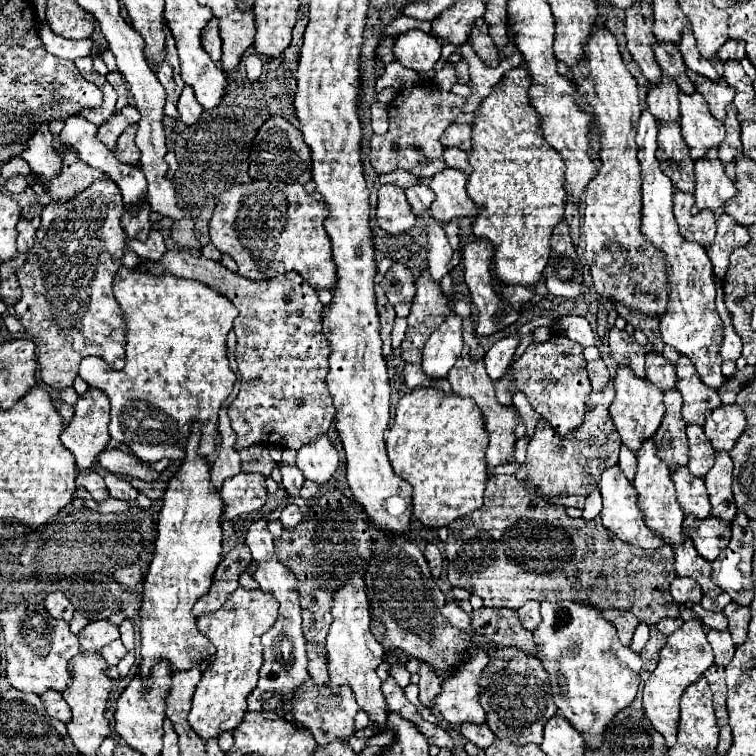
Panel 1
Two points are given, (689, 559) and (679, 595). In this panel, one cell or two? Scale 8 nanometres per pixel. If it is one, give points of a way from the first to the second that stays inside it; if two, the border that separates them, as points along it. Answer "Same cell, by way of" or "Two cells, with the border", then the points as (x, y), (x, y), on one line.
Two cells, with the border (678, 576), (694, 579), (701, 586), (704, 596)

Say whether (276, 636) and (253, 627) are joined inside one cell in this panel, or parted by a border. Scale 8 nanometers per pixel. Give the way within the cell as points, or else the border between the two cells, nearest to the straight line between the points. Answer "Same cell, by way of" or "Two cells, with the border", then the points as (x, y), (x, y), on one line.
Two cells, with the border (255, 687), (257, 686), (259, 671), (263, 664), (261, 637), (264, 632), (267, 632), (274, 626), (279, 608), (279, 602), (271, 592), (258, 588)

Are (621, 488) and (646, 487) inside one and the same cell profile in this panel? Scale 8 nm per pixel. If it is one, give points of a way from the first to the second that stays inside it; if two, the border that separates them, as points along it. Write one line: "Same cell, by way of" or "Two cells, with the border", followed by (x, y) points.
Two cells, with the border (632, 481), (638, 497), (638, 508), (640, 509), (640, 514), (643, 514), (645, 525), (651, 529), (652, 534), (663, 539), (664, 542)

